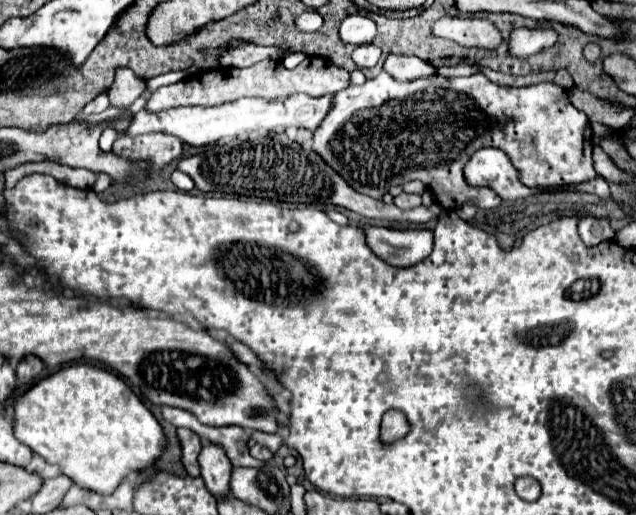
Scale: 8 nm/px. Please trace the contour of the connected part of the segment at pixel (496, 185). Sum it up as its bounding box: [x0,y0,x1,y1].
[465,148,533,200]

